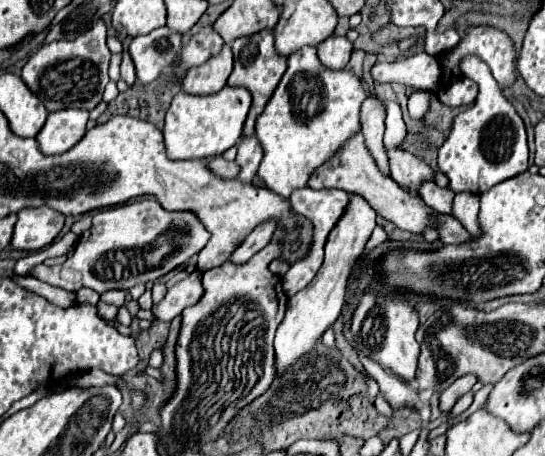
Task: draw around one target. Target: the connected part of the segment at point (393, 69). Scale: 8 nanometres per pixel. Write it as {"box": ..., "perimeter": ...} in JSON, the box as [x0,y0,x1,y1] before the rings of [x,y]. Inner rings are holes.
{"box":[371,53,441,89],"perimeter":[[[419,53],[407,57],[405,61],[377,63],[371,69],[371,75],[377,83],[401,83],[413,89],[437,89],[441,69],[433,55]]]}

